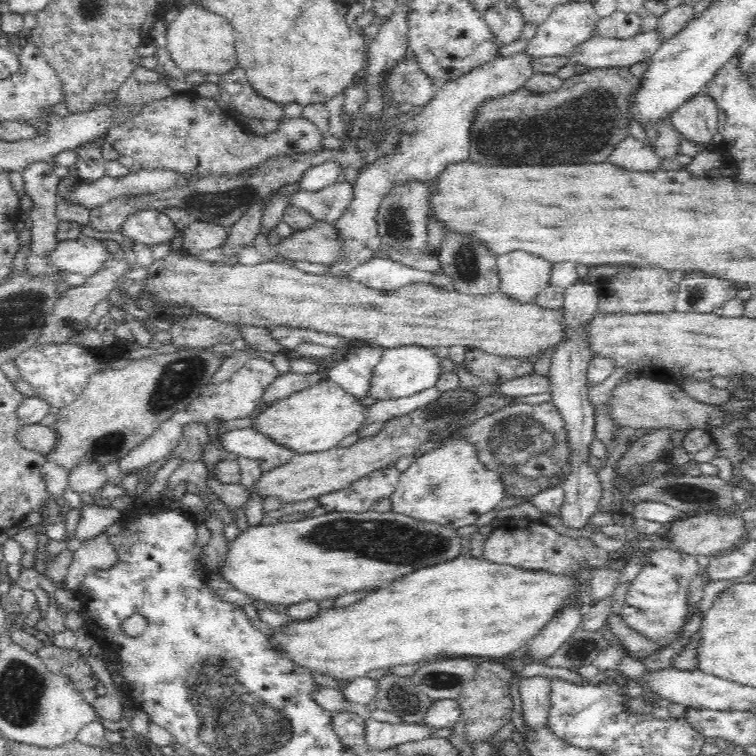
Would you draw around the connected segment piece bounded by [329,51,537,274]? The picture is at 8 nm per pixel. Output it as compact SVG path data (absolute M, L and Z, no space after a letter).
M523 51L507 57L496 56L492 62L486 62L460 78L440 83L436 90L436 98L428 103L426 108L415 112L415 115L405 123L404 136L400 140L402 148L395 155L386 157L384 162L369 160L361 170L354 186L354 200L350 203L346 214L334 224L339 228L346 249L350 249L348 257L351 261L329 266L330 274L350 270L357 264L375 257L376 250L380 248L380 237L377 233L378 206L382 196L392 189L391 185L395 181L416 177L430 184L446 172L448 166L468 162L472 148L472 132L480 116L480 110L486 103L502 100L509 94L526 89L526 83L536 73L535 57Z

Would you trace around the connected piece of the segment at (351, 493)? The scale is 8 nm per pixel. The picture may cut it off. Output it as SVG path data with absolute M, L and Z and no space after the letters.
M394 466L378 468L350 486L316 498L326 513L368 512L381 498L390 498L398 488L401 472Z

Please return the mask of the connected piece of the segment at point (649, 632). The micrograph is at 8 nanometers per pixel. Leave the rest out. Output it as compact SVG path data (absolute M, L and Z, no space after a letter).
M660 544L646 557L645 567L633 580L626 594L626 601L621 610L621 617L628 628L635 630L650 642L658 644L660 650L666 650L678 644L690 622L690 604L688 592L690 584L698 577L700 564L696 554L688 554L675 547Z

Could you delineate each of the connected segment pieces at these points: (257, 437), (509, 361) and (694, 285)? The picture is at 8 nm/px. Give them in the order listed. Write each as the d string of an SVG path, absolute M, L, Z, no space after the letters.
M254 428L222 430L217 443L224 452L257 460L264 473L286 464L293 455L288 449L274 444Z
M464 346L465 367L471 368L473 374L489 383L500 383L524 375L532 375L534 364L544 356L544 351L538 350L530 356L502 356L490 354L475 346Z
M685 274L679 282L675 310L685 313L712 313L728 300L736 298L732 283L700 274Z

